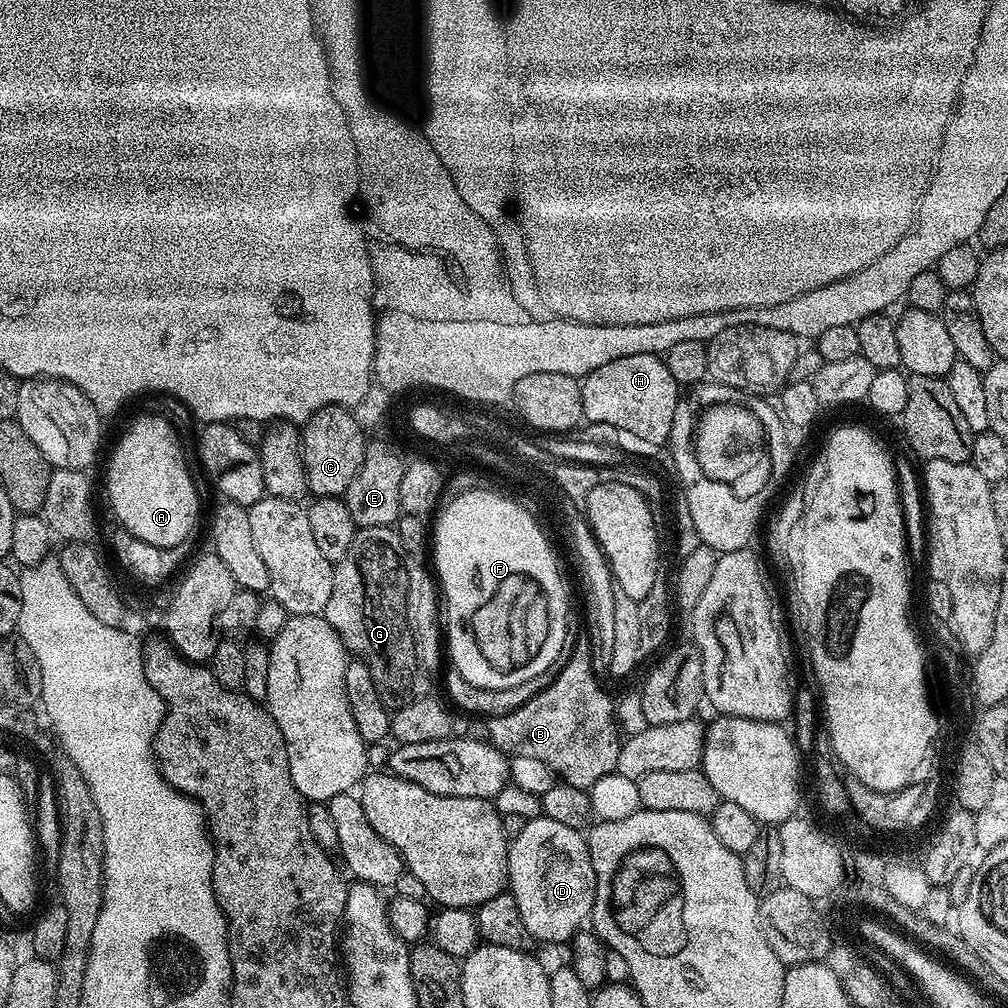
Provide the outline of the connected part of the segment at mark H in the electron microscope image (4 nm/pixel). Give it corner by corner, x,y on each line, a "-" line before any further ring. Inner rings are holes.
630,354
628,358
614,358
614,362
606,362
606,366
598,366
598,370
589,372
583,377
580,389
585,421
614,426
621,434
628,435
629,432
630,435
652,444
651,446
668,444
668,435
674,426
674,410
678,406
682,392
674,374
670,374
660,356

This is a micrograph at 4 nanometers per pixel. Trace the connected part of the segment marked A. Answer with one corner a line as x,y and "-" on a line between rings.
140,416
120,436
112,457
108,460
108,492
112,497
108,504
116,515
123,531
150,542
150,546
178,546
185,543
188,535
196,528
196,519
200,516
200,496
196,493
196,484
192,481
192,472
188,469
188,460
176,456
180,452
180,440
172,429
172,424
164,416

